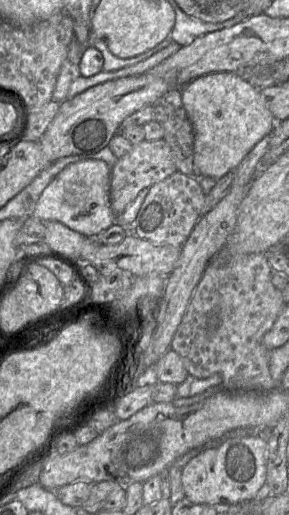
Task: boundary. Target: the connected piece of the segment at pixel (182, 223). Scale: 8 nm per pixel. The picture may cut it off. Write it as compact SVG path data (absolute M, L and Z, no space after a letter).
M176 171L150 187L135 221L129 226L128 235L135 235L153 244L182 247L201 218L205 199L198 176Z

